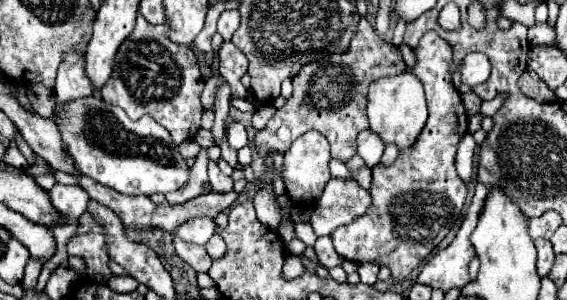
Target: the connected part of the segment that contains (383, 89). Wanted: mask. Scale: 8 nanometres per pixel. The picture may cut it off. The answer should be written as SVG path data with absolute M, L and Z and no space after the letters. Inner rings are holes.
M400 73L394 77L378 79L370 85L368 93L368 121L370 131L374 131L384 145L396 145L398 151L406 151L416 143L420 131L428 119L428 109L424 101L424 89L412 73Z

